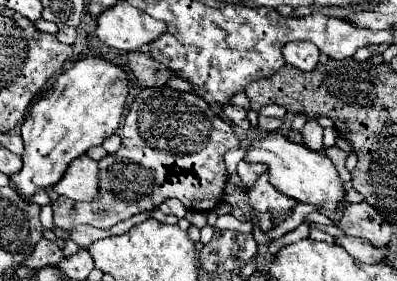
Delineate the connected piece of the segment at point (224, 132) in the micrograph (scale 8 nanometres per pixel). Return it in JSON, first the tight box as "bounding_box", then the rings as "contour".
{"bounding_box":[53,87,239,231],"contour":[[[169,87],[143,89],[129,107],[121,131],[123,137],[119,151],[99,161],[99,197],[91,203],[71,201],[67,197],[59,197],[57,201],[53,201],[55,227],[65,231],[73,231],[79,225],[109,229],[123,219],[159,207],[169,197],[177,197],[191,211],[211,211],[217,203],[221,203],[227,177],[223,155],[227,149],[237,149],[239,141],[231,127],[219,115],[215,115],[213,107],[209,107],[203,99],[193,93],[181,93]]]}

